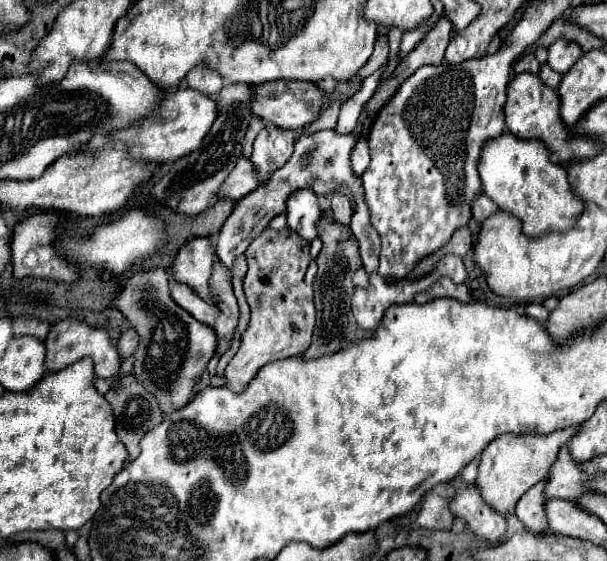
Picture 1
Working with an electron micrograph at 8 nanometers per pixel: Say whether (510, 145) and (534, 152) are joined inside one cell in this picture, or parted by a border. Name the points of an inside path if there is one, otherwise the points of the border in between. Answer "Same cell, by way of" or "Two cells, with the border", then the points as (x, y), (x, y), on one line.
Same cell, by way of (522, 150)

